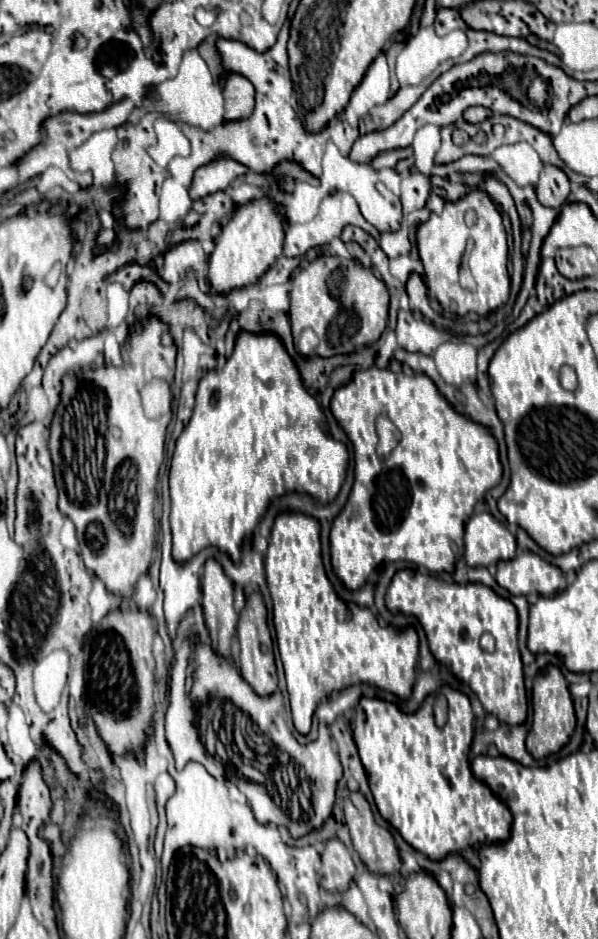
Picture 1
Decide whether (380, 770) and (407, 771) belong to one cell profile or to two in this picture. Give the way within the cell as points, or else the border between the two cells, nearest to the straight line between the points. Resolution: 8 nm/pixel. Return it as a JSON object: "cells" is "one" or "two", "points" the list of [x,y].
{"cells":"one","points":[[397,782]]}

